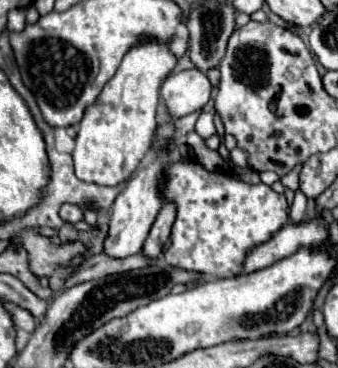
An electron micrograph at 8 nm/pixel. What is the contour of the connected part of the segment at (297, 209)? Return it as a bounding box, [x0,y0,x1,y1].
[289,191,307,223]

